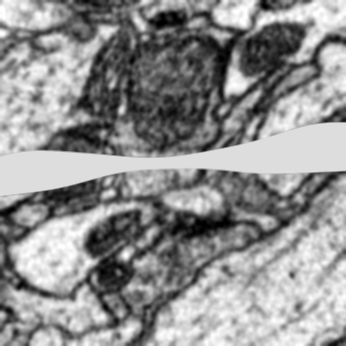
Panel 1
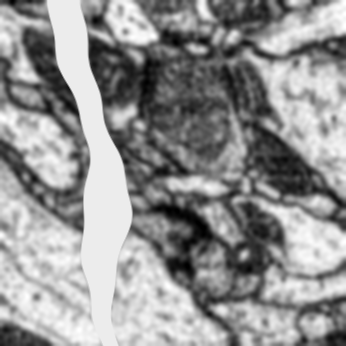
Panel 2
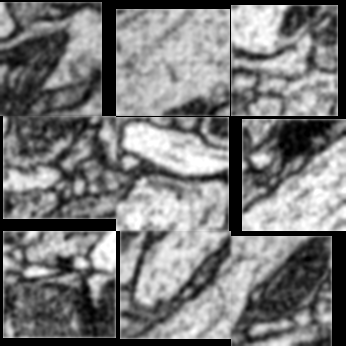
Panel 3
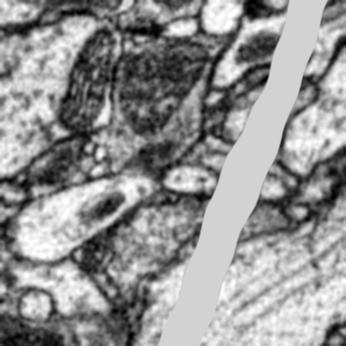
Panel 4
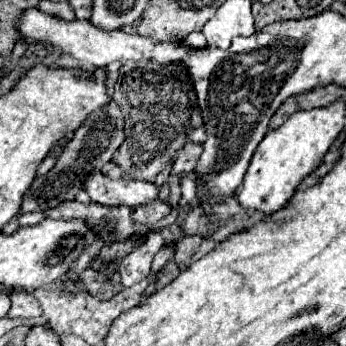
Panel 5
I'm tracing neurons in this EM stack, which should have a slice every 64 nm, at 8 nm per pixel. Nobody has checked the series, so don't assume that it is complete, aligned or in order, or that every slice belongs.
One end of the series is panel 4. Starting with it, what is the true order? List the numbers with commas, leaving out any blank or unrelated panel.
4, 1, 2, 3, 5

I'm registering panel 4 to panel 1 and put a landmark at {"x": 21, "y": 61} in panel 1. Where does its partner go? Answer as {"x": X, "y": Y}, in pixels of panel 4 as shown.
{"x": 3, "y": 66}

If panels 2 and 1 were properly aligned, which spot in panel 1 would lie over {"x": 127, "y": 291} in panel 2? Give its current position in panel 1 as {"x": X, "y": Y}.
{"x": 226, "y": 307}

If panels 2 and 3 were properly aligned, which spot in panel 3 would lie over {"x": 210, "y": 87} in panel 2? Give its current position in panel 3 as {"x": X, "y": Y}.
{"x": 33, "y": 310}

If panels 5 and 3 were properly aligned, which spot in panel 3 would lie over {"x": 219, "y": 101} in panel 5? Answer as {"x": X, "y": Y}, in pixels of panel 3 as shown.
{"x": 106, "y": 323}

